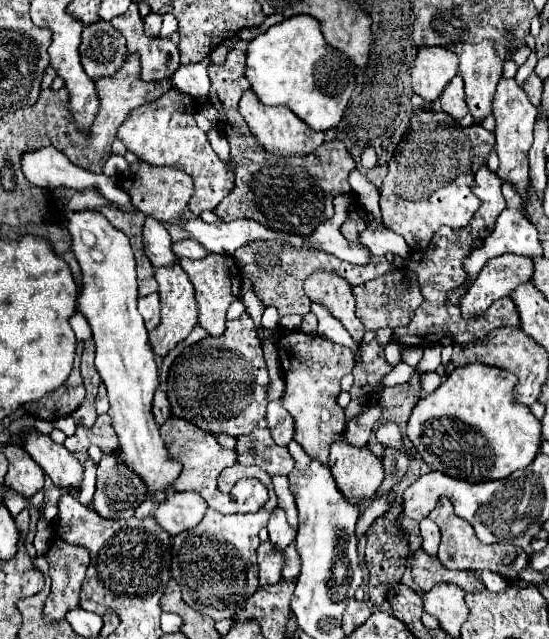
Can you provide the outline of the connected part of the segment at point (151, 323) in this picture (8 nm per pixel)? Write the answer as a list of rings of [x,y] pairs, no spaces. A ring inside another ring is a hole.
[[[158,292],[154,294],[148,294],[148,296],[142,296],[138,300],[138,310],[140,314],[144,316],[144,324],[148,328],[148,332],[152,332],[158,322],[160,322],[160,302],[158,302]]]

